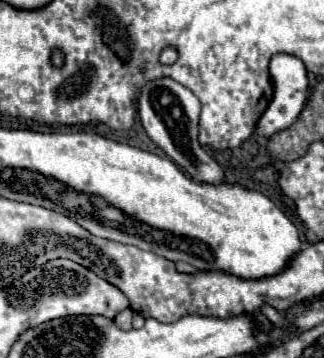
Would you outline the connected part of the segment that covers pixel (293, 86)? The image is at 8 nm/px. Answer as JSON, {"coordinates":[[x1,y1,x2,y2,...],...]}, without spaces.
{"coordinates":[[276,55,270,61,270,75,274,81,274,99,270,101,268,109,264,111,264,115,258,121,256,133,262,137,270,137,272,133,278,133,282,129,286,129,288,125,292,125,296,121,296,117,300,115,306,97,308,97,308,77,306,77,306,69,304,63,298,57,292,55]]}

